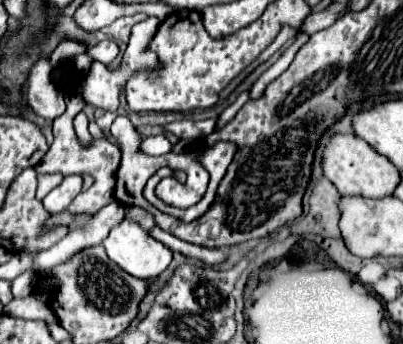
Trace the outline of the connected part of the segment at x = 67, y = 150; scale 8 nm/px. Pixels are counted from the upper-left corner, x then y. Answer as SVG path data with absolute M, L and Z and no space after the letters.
M69 108L53 120L53 134L55 134L55 142L51 144L49 152L41 158L41 162L37 164L37 168L41 168L41 172L61 172L61 174L89 174L93 176L93 186L83 192L75 202L73 202L73 212L93 212L97 214L103 206L107 206L109 202L115 200L113 196L113 188L115 188L115 172L119 168L119 160L121 160L121 150L117 148L117 144L113 144L111 140L103 138L103 140L93 140L89 148L83 148L77 142L77 136L73 130L69 130Z

